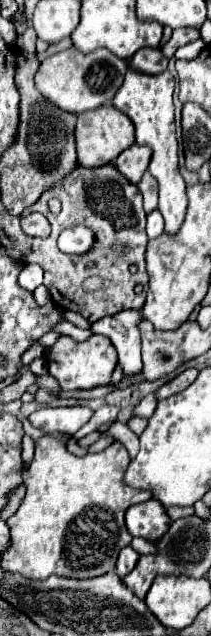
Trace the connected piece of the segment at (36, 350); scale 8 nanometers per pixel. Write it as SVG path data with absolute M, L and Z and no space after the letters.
M37 343L37 345L31 345L31 347L29 347L29 349L27 349L27 351L25 351L21 357L23 365L27 367L27 365L29 365L33 359L45 357L47 349L49 349L49 347L43 347L43 345L39 345L39 343Z

